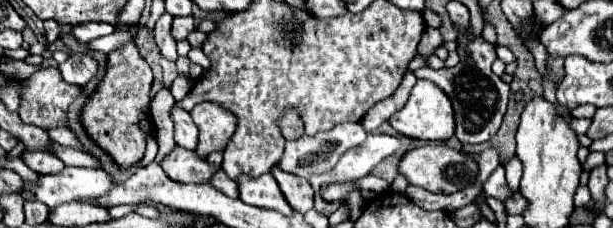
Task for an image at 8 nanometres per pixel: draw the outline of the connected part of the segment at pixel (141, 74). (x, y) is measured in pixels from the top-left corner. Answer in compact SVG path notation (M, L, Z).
M134 40L124 46L108 52L108 64L104 78L100 80L96 92L82 106L80 120L86 134L98 144L118 168L130 168L138 164L146 150L146 132L140 128L142 112L150 104L150 86L152 86L152 70L146 60L138 54Z

